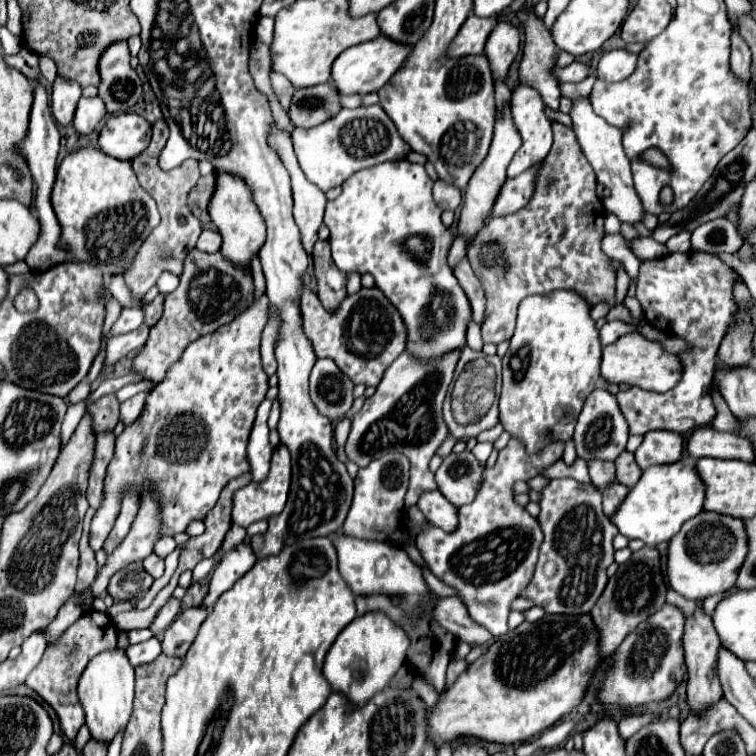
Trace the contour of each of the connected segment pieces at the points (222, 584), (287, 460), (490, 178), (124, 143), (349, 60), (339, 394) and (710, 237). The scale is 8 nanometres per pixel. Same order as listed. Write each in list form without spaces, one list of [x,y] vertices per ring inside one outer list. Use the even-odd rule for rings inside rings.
[[[241,543],[237,545],[229,555],[225,555],[221,559],[221,563],[215,567],[213,575],[211,575],[211,583],[209,583],[209,591],[203,597],[201,605],[211,609],[215,605],[215,601],[221,597],[221,593],[229,591],[253,565],[255,565],[255,555],[251,551],[249,545]]]
[[[279,445],[273,451],[269,477],[261,483],[249,483],[239,489],[233,499],[233,523],[249,527],[259,519],[279,515],[287,503],[291,485],[291,457],[287,447]]]
[[[507,107],[505,117],[495,123],[495,133],[493,133],[493,141],[491,141],[489,153],[487,153],[485,161],[475,169],[475,173],[473,173],[469,185],[467,185],[467,191],[465,191],[465,203],[463,203],[463,211],[461,211],[461,219],[459,219],[459,233],[467,237],[467,243],[471,243],[471,239],[485,225],[487,211],[491,211],[491,203],[495,201],[497,189],[505,181],[507,163],[513,159],[515,151],[519,149],[519,143],[521,143],[521,139],[519,139],[519,133],[515,131],[515,127],[511,123],[511,115],[509,115],[509,107]]]
[[[123,113],[111,117],[99,135],[99,147],[123,161],[131,161],[141,155],[151,141],[151,123],[137,113]]]
[[[379,35],[367,43],[349,47],[347,51],[343,51],[343,55],[339,55],[339,59],[335,59],[333,63],[333,71],[331,71],[331,79],[335,81],[337,89],[341,91],[341,95],[351,95],[351,93],[371,93],[381,89],[405,63],[405,59],[409,57],[411,47],[405,43],[395,43],[391,37]]]
[[[317,359],[309,377],[309,395],[321,415],[337,421],[353,403],[353,383],[331,359]]]
[[[713,219],[699,225],[691,235],[691,245],[695,251],[707,253],[735,253],[743,243],[737,231],[733,231],[733,221]]]

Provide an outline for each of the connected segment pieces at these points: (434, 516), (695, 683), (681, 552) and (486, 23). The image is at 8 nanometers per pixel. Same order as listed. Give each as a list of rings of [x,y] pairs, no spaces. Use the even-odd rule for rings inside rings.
[[[425,491],[419,501],[417,507],[423,511],[425,519],[431,521],[437,527],[445,527],[445,531],[453,531],[455,529],[455,505],[451,505],[439,491]]]
[[[701,601],[697,605],[697,611],[693,617],[685,621],[685,635],[683,635],[683,647],[685,647],[685,663],[687,663],[687,707],[691,713],[707,711],[707,707],[715,705],[719,697],[723,697],[723,691],[719,687],[719,679],[715,675],[715,655],[719,649],[719,637],[713,627],[713,621],[709,615],[701,611]]]
[[[701,511],[683,525],[683,531],[669,541],[667,579],[669,585],[685,599],[707,599],[711,595],[729,593],[735,587],[739,569],[747,559],[747,531],[741,519]]]
[[[471,15],[463,27],[459,29],[457,37],[453,39],[451,47],[449,47],[449,55],[451,57],[465,57],[465,55],[479,55],[483,53],[483,47],[487,43],[487,37],[491,35],[491,31],[495,29],[499,21],[493,17],[481,19]]]

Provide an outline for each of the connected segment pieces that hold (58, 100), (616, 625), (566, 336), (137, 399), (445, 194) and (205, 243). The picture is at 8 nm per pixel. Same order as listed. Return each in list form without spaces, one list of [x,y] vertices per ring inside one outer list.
[[[59,77],[55,79],[53,93],[51,93],[51,111],[59,125],[69,127],[73,123],[73,113],[75,113],[79,97],[81,97],[79,83],[59,79]]]
[[[643,547],[635,551],[627,563],[619,565],[617,573],[609,579],[603,595],[591,609],[591,617],[601,631],[603,657],[609,657],[623,643],[623,639],[637,629],[639,623],[643,623],[651,613],[659,611],[665,605],[665,597],[667,585],[661,571],[661,555],[655,547]]]
[[[553,291],[551,295],[531,295],[527,299],[521,301],[519,305],[519,317],[517,317],[517,329],[515,335],[511,337],[511,345],[507,355],[503,357],[503,389],[501,389],[501,397],[499,397],[499,413],[501,413],[501,425],[503,429],[519,439],[525,445],[527,453],[539,453],[543,451],[551,441],[559,441],[567,443],[573,437],[573,429],[577,423],[577,417],[583,409],[583,403],[587,399],[587,395],[597,387],[601,373],[599,373],[599,363],[601,363],[601,343],[599,343],[599,331],[595,329],[595,321],[589,317],[589,307],[587,303],[583,303],[583,299],[579,299],[579,295],[575,295],[575,291]]]
[[[137,393],[135,397],[121,403],[121,421],[125,427],[135,423],[135,419],[141,415],[143,405],[145,405],[145,397],[147,397],[147,393]]]
[[[441,179],[435,181],[435,185],[433,185],[433,197],[441,209],[455,211],[461,203],[461,191],[451,183],[443,183]]]
[[[203,229],[203,233],[199,235],[199,239],[197,239],[197,245],[195,245],[195,249],[199,249],[199,251],[207,251],[207,253],[215,253],[215,251],[219,251],[219,233],[217,231],[213,231],[213,229]]]

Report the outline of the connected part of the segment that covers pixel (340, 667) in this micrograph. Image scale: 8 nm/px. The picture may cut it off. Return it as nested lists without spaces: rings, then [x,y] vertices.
[[[369,611],[361,617],[355,617],[339,633],[325,657],[323,675],[333,685],[333,691],[347,695],[355,705],[367,703],[367,699],[371,699],[375,691],[381,691],[397,673],[397,669],[405,663],[409,645],[411,643],[407,633],[399,629],[385,613]]]

